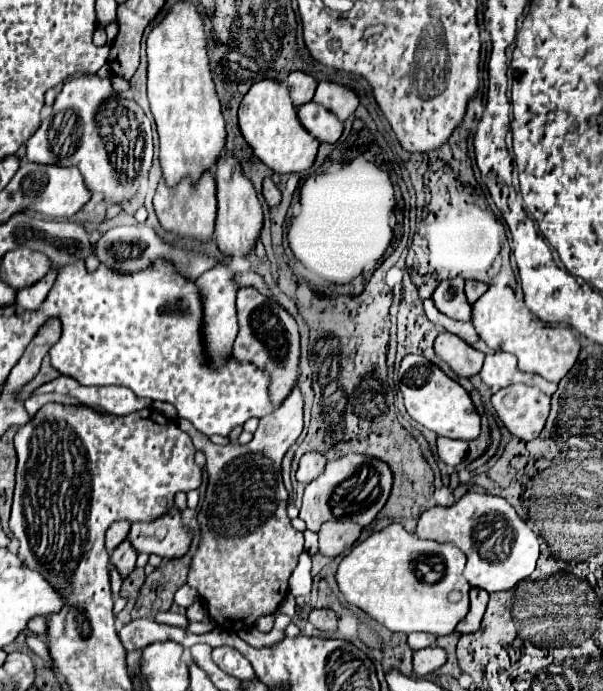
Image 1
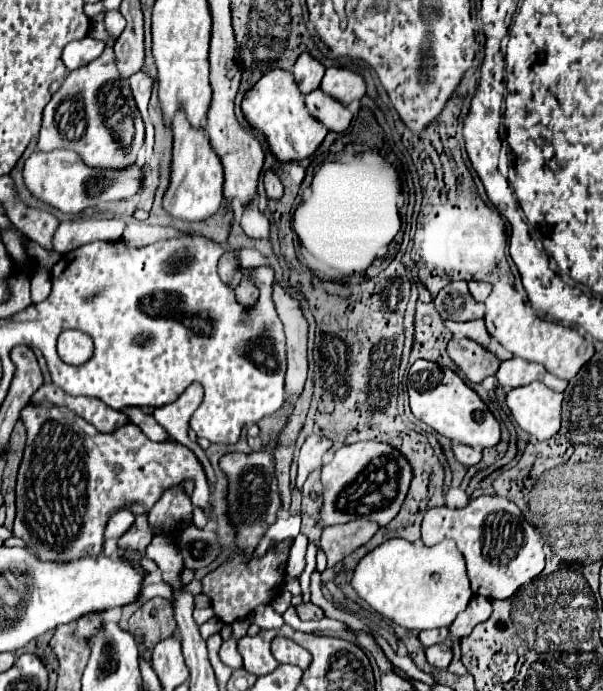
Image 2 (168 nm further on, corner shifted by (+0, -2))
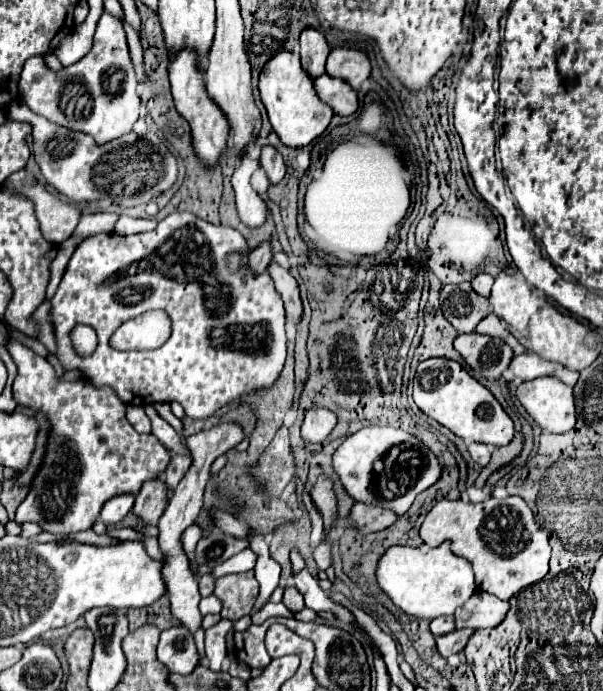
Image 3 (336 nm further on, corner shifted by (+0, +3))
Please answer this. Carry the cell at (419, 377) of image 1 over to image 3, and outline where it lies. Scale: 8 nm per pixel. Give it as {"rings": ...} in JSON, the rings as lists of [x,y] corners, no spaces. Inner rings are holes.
{"rings":[[[447,358],[419,362],[413,384],[413,400],[421,412],[449,428],[455,436],[489,446],[505,446],[513,438],[513,420],[505,414],[495,396],[481,386],[461,364]]]}

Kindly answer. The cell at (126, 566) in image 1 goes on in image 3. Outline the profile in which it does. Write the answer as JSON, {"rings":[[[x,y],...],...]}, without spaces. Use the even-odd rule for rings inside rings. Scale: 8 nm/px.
{"rings":[[[159,478],[157,482],[149,482],[149,486],[145,486],[141,494],[137,494],[135,504],[133,504],[133,514],[139,516],[143,524],[155,526],[159,516],[165,510],[165,502],[167,502],[167,490]]]}

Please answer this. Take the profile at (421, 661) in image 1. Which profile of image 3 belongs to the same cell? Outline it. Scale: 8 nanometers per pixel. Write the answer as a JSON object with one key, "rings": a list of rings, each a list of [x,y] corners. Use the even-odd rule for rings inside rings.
{"rings":[[[465,628],[465,630],[453,630],[453,632],[445,634],[445,636],[439,636],[437,638],[437,650],[439,650],[439,654],[443,658],[447,658],[451,654],[461,652],[465,648],[465,644],[467,644],[467,640],[469,640],[471,634],[473,634],[473,630]]]}

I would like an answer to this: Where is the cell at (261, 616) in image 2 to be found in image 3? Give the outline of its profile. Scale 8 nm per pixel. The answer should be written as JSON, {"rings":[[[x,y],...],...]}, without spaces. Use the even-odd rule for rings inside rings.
{"rings":[[[253,530],[251,538],[249,540],[249,546],[253,550],[257,550],[257,564],[255,564],[255,578],[257,582],[261,584],[261,592],[255,600],[255,606],[253,606],[253,612],[259,612],[271,598],[273,590],[279,586],[279,576],[281,576],[281,566],[269,556],[269,544],[265,542],[265,536],[259,534],[257,530]]]}

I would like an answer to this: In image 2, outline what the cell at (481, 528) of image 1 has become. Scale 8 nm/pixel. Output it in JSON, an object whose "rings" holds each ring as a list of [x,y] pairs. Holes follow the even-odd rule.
{"rings":[[[497,495],[473,499],[463,509],[429,509],[421,525],[421,541],[437,545],[441,539],[453,539],[467,561],[471,589],[487,599],[509,599],[519,587],[535,579],[545,569],[545,551],[539,531],[525,521],[521,509]]]}

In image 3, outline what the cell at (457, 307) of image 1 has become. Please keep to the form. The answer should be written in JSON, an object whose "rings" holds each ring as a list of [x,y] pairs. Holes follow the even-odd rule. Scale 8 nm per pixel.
{"rings":[[[469,282],[463,284],[447,284],[441,288],[441,310],[443,316],[459,330],[459,332],[473,332],[473,326],[481,322],[493,306],[489,298],[479,296]]]}

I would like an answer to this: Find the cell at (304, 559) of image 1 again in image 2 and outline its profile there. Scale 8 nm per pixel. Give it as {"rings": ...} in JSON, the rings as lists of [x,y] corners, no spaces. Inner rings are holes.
{"rings":[[[299,535],[295,543],[289,549],[289,559],[287,559],[285,573],[289,577],[299,577],[305,567],[305,554],[308,546],[308,539],[305,535]]]}

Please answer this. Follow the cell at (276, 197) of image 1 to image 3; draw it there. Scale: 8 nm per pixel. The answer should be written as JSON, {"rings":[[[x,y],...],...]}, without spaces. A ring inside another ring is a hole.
{"rings":[[[265,146],[261,150],[261,168],[265,170],[271,184],[279,184],[285,176],[285,162],[273,146]]]}

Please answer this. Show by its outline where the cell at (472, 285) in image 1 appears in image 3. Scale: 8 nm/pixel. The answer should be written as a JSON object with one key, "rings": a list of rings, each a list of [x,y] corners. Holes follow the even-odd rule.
{"rings":[[[477,274],[477,276],[471,280],[471,286],[473,286],[473,290],[475,290],[477,294],[489,296],[491,286],[493,286],[493,276],[489,276],[489,274]]]}

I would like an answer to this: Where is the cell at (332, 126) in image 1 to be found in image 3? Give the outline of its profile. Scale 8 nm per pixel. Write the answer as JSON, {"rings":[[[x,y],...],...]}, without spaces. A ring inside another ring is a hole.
{"rings":[[[321,74],[313,80],[315,94],[333,108],[339,116],[351,116],[359,108],[357,92],[347,86],[347,82],[341,82],[337,78],[329,78],[327,74]]]}

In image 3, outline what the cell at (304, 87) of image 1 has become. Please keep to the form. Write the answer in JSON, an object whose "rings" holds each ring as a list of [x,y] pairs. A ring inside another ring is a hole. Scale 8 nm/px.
{"rings":[[[313,28],[303,30],[301,40],[299,40],[299,54],[301,54],[301,66],[311,78],[317,78],[325,72],[325,60],[329,52],[331,48],[327,46],[321,32]]]}

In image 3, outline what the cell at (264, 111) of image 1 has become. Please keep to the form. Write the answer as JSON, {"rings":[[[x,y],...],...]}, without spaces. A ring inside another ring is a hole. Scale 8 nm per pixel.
{"rings":[[[279,52],[273,56],[259,74],[259,94],[261,102],[269,114],[269,122],[279,136],[279,140],[289,148],[303,148],[329,126],[333,112],[325,106],[317,94],[313,94],[313,80],[305,74],[295,52]]]}

